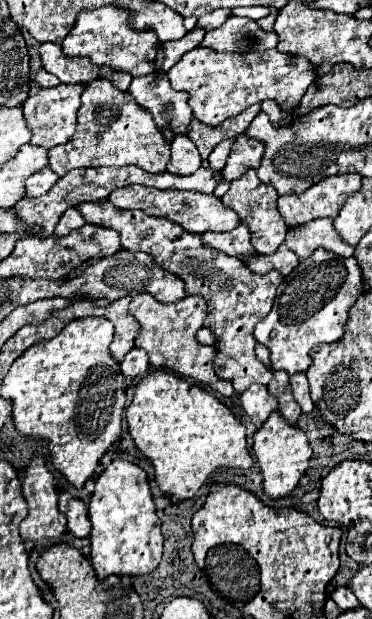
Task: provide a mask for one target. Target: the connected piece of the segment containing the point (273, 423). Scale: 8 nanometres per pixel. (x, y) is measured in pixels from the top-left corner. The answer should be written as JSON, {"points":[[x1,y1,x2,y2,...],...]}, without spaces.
{"points":[[271,412,271,416,263,422,263,426,253,436,253,456,263,470,263,488,271,498,283,498,293,492,299,478,309,466,311,446,307,442,307,434,293,424,287,424,279,412]]}

